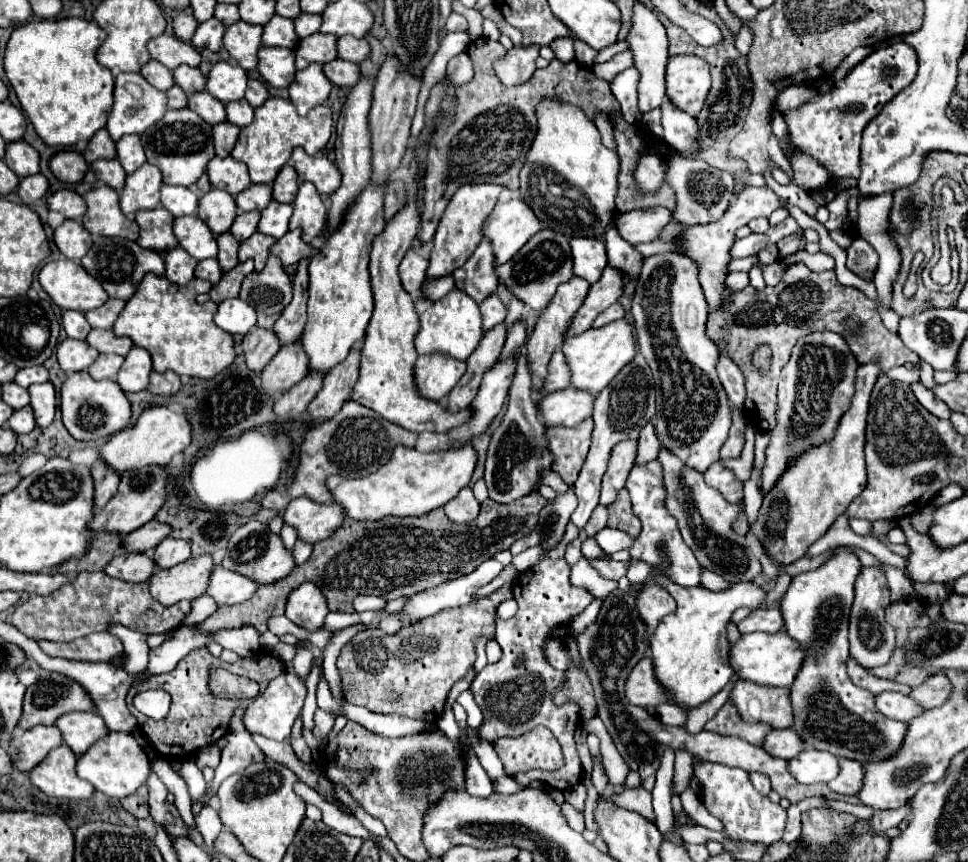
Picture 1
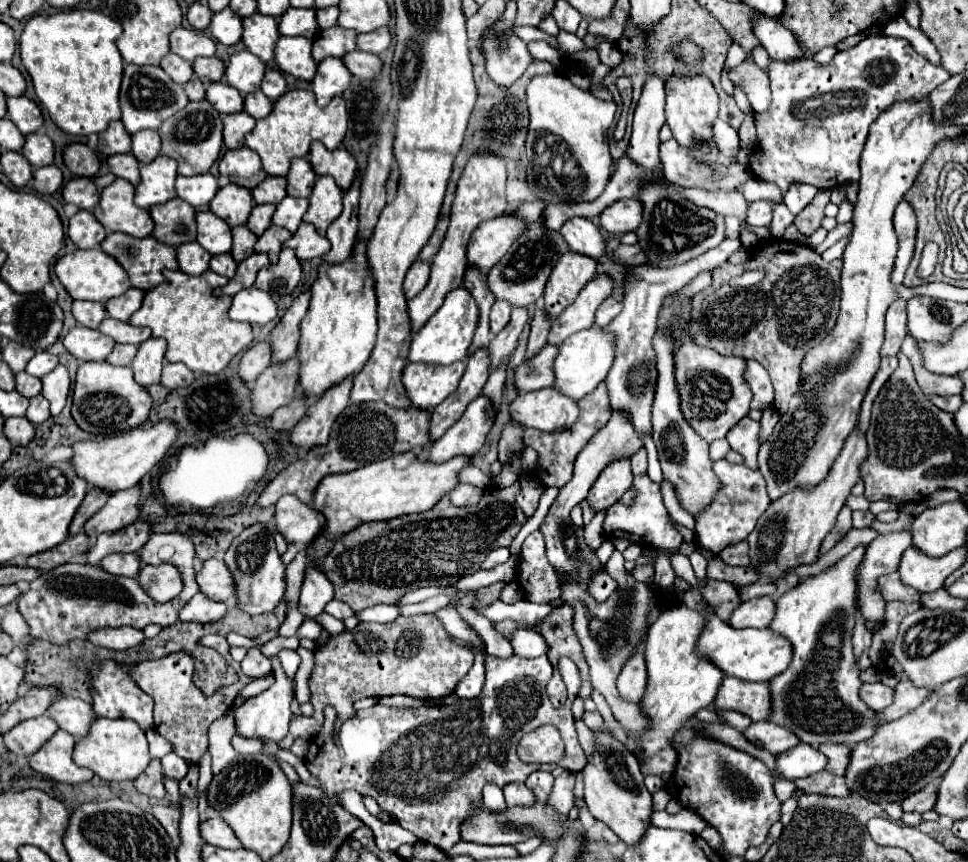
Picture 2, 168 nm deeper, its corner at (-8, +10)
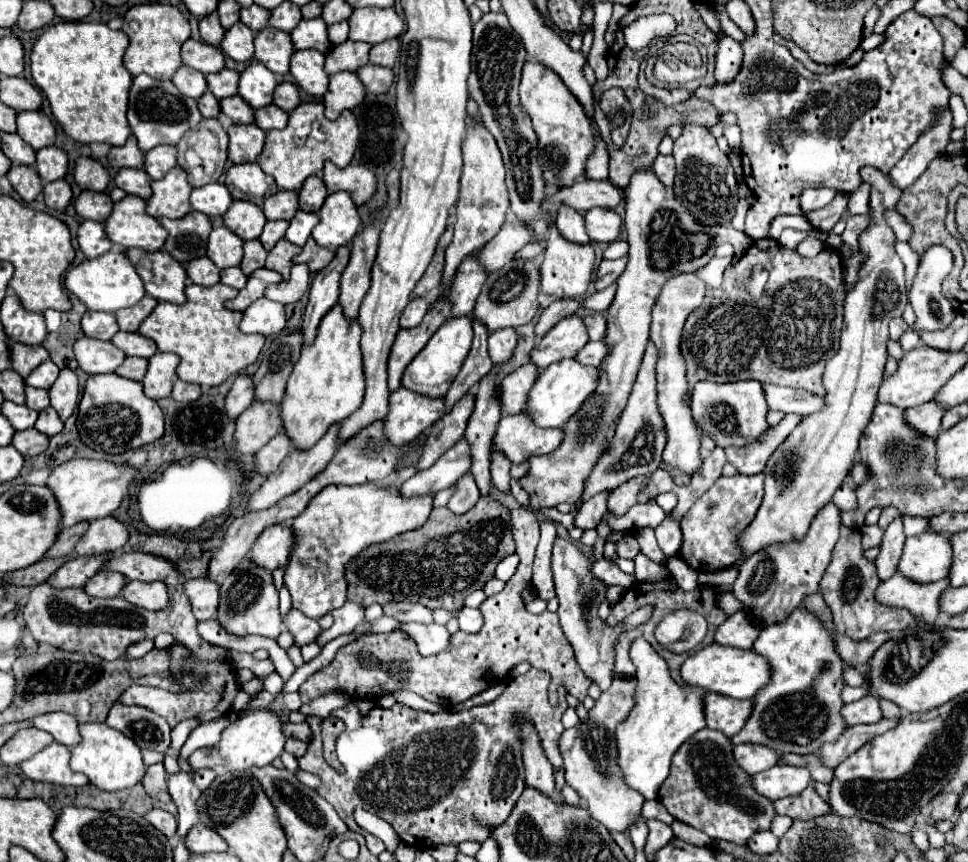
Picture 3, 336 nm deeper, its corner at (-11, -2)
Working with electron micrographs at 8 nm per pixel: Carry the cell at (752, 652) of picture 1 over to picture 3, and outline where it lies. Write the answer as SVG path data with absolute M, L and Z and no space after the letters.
M710 644L684 660L684 664L680 666L680 676L686 684L698 686L706 692L746 700L754 696L754 692L758 692L762 684L766 684L766 680L770 678L770 666L766 664L766 660L762 660L762 656L754 656L754 652L750 650L736 650L730 646Z

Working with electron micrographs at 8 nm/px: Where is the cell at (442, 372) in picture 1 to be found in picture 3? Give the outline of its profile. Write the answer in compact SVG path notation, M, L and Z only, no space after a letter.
M400 388L390 394L388 414L384 418L386 440L392 446L404 446L442 416L442 400L426 400L426 396Z

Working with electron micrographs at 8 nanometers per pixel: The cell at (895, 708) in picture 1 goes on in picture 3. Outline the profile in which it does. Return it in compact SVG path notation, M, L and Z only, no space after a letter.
M864 696L852 704L846 704L840 710L846 726L856 726L856 724L874 724L882 718L880 712L880 704L878 700L874 700L874 696Z

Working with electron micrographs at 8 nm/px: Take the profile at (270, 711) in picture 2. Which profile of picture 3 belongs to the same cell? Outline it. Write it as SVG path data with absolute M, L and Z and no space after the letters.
M256 710L246 716L240 716L236 722L226 726L222 730L222 738L216 746L210 748L198 748L190 756L190 768L202 770L202 768L226 768L226 770L238 770L246 772L252 766L266 766L272 764L274 758L278 758L284 752L284 734L282 734L282 722L280 716L272 710Z

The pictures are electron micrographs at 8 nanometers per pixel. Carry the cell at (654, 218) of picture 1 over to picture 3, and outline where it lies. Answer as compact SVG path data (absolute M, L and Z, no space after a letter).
M590 208L584 214L586 234L594 242L614 242L620 232L620 216L608 208Z

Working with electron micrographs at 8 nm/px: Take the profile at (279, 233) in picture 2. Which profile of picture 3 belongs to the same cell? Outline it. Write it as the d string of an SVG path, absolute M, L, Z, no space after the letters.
M280 240L280 242L268 252L266 268L280 272L282 278L288 280L288 278L290 278L290 268L292 268L292 258L294 258L296 254L300 254L300 252L302 252L300 246L294 246L294 244L288 242L288 240Z

